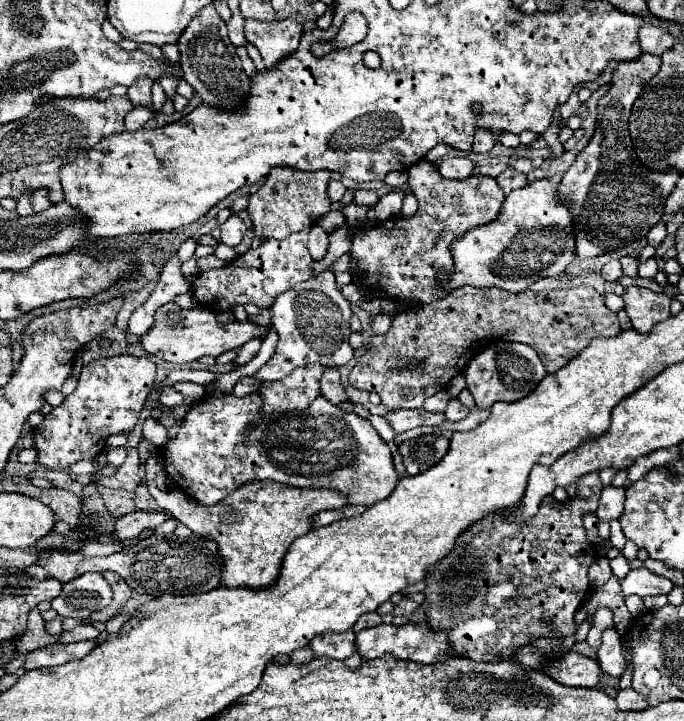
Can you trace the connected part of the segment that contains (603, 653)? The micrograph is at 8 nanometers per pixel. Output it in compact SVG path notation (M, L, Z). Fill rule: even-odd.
M605 629L601 635L601 647L597 651L601 669L607 675L621 677L625 671L625 659L621 653L621 635L615 629Z

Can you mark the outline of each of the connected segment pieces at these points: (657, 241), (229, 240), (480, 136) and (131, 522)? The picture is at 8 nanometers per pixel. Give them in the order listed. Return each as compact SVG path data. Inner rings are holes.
M655 225L649 233L647 233L647 243L651 245L651 247L659 247L661 243L663 243L663 239L665 239L665 235L667 235L667 231L665 231L665 225Z
M231 215L231 217L221 225L221 243L229 245L229 247L235 247L235 245L241 243L245 231L247 231L245 223L243 223L237 215Z
M479 129L477 135L475 135L475 141L473 141L473 151L475 153L487 153L487 151L493 149L493 145L495 145L493 135L485 129Z
M135 511L119 517L119 533L115 533L117 541L127 541L137 537L147 527L157 527L167 521L169 515L163 511Z

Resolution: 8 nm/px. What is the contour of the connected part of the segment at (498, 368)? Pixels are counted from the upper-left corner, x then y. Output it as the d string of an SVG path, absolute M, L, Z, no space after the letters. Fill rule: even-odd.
M497 341L487 345L469 361L465 369L467 389L471 391L475 405L479 409L491 409L495 401L517 401L527 397L545 375L547 371L539 355L529 345L513 341Z

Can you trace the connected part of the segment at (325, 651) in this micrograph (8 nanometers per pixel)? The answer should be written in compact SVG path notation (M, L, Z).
M347 629L343 633L321 633L311 641L309 647L313 649L315 657L327 655L327 657L343 661L357 651L355 649L355 631Z

